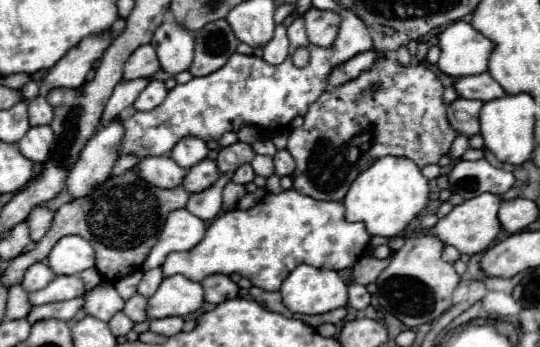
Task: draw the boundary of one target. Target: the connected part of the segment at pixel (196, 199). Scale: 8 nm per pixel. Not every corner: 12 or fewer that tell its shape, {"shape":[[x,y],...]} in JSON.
{"shape":[[233,172],[222,174],[210,189],[192,193],[186,209],[212,221],[222,209],[222,189]]}

